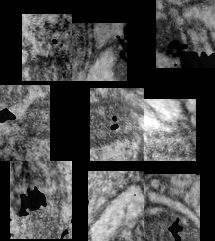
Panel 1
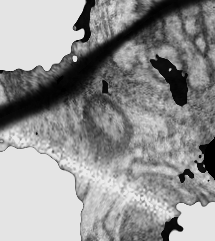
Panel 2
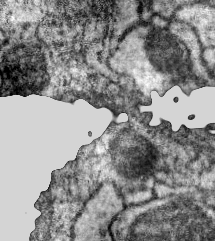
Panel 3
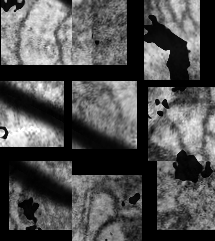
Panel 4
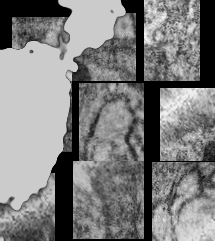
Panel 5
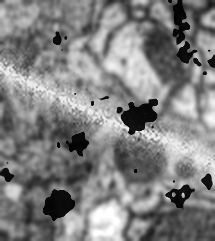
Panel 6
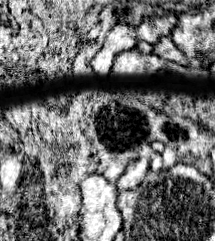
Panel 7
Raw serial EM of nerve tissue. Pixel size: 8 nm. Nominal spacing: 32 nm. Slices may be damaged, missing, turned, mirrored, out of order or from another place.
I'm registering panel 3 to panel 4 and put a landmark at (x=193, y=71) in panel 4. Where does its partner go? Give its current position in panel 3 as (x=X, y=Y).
(x=207, y=145)

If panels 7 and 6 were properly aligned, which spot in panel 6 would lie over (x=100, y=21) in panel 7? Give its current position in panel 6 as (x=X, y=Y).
(x=90, y=10)

